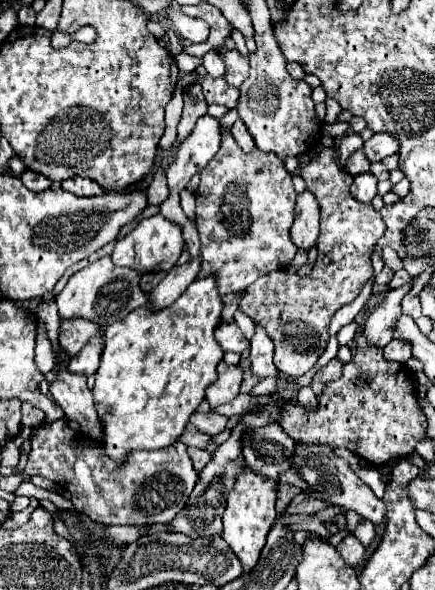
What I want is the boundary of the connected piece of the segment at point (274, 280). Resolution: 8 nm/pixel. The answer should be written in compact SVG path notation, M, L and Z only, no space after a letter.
M323 146L311 158L309 166L301 170L307 190L315 194L321 206L321 232L317 238L317 262L309 278L301 278L297 272L275 270L253 282L239 304L239 310L247 314L257 326L261 326L275 344L275 366L279 372L299 378L307 374L329 340L329 320L345 304L353 302L363 284L371 278L371 252L375 242L385 232L385 222L373 206L357 202L349 194L353 176L339 168L337 150Z

